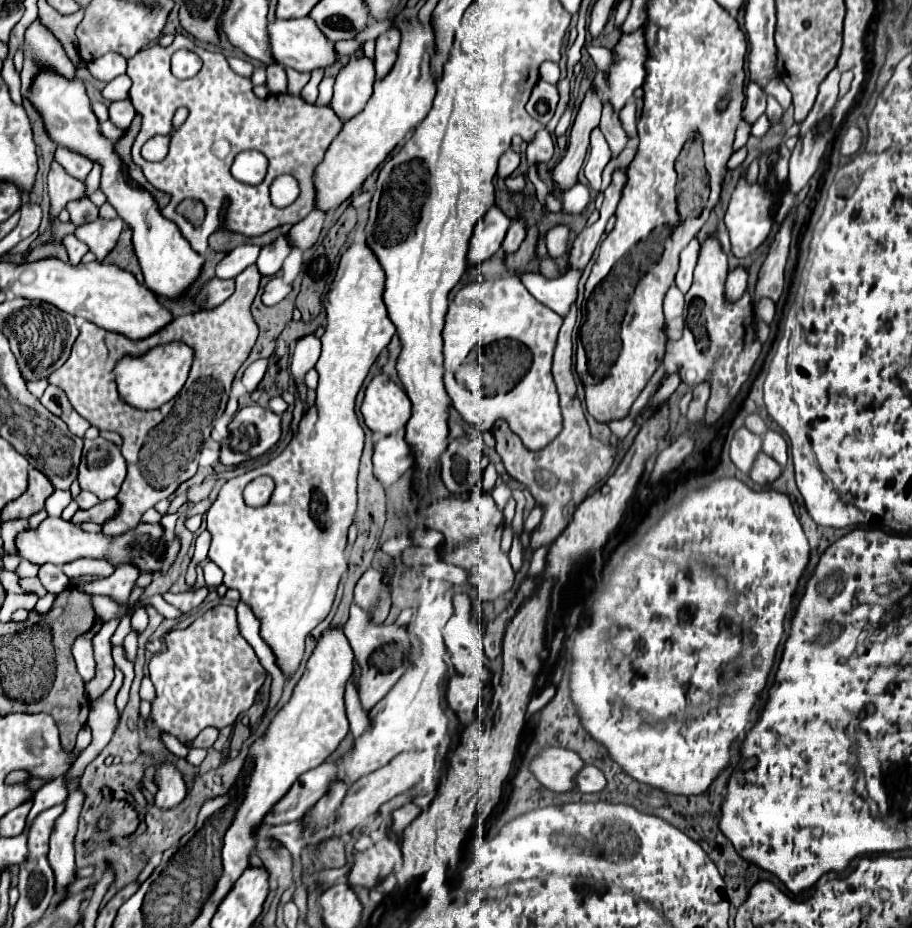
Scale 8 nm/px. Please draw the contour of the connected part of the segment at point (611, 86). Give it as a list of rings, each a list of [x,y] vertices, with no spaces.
[[[643,29],[623,35],[623,39],[619,39],[619,43],[611,49],[611,55],[609,71],[597,71],[593,89],[603,105],[611,103],[613,111],[619,111],[627,99],[633,97],[633,91],[643,85],[643,65],[647,59]]]

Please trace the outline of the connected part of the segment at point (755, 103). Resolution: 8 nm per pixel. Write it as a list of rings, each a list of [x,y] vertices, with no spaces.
[[[749,83],[745,89],[745,107],[743,107],[745,123],[753,125],[757,121],[757,117],[765,113],[765,101],[767,101],[765,91],[759,91],[759,87],[755,87],[755,83]]]

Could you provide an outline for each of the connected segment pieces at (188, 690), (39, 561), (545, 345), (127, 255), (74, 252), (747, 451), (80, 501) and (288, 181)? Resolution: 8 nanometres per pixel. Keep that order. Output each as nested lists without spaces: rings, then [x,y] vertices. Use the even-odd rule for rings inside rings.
[[[215,605],[197,617],[187,629],[173,629],[165,635],[165,649],[149,661],[149,677],[155,687],[155,699],[151,701],[151,717],[145,721],[147,735],[159,739],[161,733],[177,737],[181,743],[193,741],[205,727],[223,729],[233,725],[237,715],[253,705],[253,695],[261,689],[267,671],[259,663],[251,645],[241,637],[237,627],[237,613],[231,605]]]
[[[47,517],[39,527],[19,533],[15,537],[15,545],[17,545],[17,555],[35,565],[43,565],[43,563],[63,565],[79,557],[93,557],[93,559],[109,559],[113,565],[131,561],[141,571],[153,571],[153,573],[157,573],[159,567],[169,567],[179,551],[177,539],[171,539],[171,543],[165,545],[163,529],[159,525],[139,523],[129,533],[123,533],[119,537],[107,537],[103,533],[85,533],[71,521],[63,521],[55,517]]]
[[[517,275],[493,281],[479,281],[457,291],[449,303],[443,329],[443,381],[453,407],[461,417],[479,431],[493,427],[495,419],[505,419],[529,449],[539,449],[551,443],[561,431],[561,409],[557,387],[551,375],[551,355],[561,327],[561,317],[539,303],[521,283]],[[495,341],[521,341],[521,369],[513,371],[513,389],[509,391],[471,391],[455,379],[461,355],[469,355],[479,345]]]
[[[125,229],[115,245],[115,249],[103,259],[105,263],[113,263],[129,273],[133,273],[137,277],[139,283],[143,283],[143,277],[141,277],[141,271],[139,271],[139,263],[133,255],[133,243],[131,243],[131,229]]]
[[[67,235],[67,237],[63,239],[63,245],[65,245],[67,253],[69,253],[69,263],[71,263],[71,265],[73,265],[73,263],[79,263],[81,257],[89,251],[89,247],[83,245],[79,239],[75,239],[75,235]]]
[[[739,427],[733,435],[729,451],[735,467],[743,473],[749,473],[759,451],[761,451],[761,435],[751,433],[747,427]]]
[[[81,491],[81,493],[75,497],[75,503],[79,505],[79,509],[89,509],[89,507],[97,505],[99,499],[95,499],[95,495],[91,495],[89,491]]]
[[[281,175],[279,179],[275,179],[271,183],[271,201],[277,205],[277,207],[285,207],[285,205],[291,205],[295,199],[297,199],[297,183],[295,179],[291,179],[289,175]]]

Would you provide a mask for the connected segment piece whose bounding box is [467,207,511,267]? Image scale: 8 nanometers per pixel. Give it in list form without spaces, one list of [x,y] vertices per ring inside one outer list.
[[[491,207],[481,217],[481,221],[475,225],[475,233],[469,243],[468,267],[479,267],[483,261],[491,259],[499,251],[509,229],[509,223],[511,219],[497,207]]]

